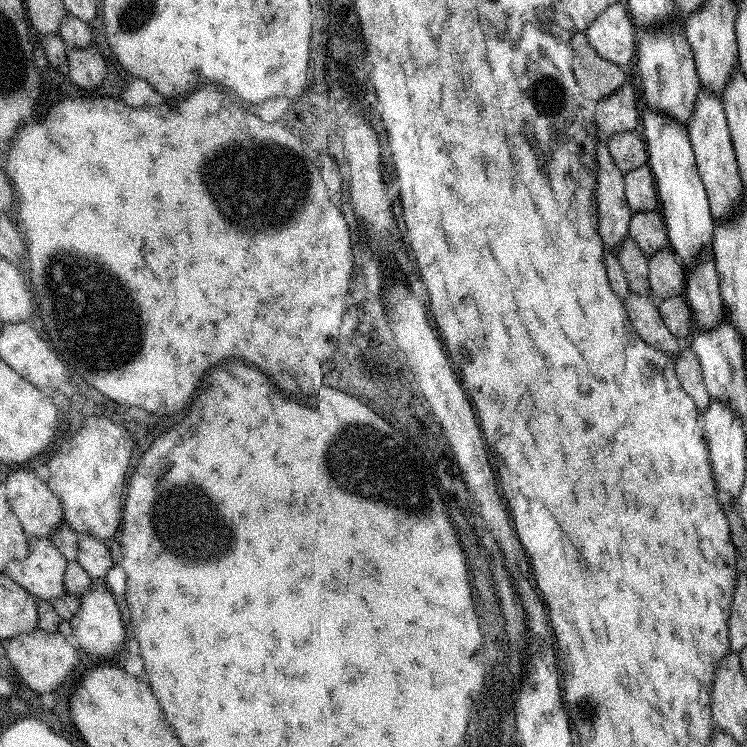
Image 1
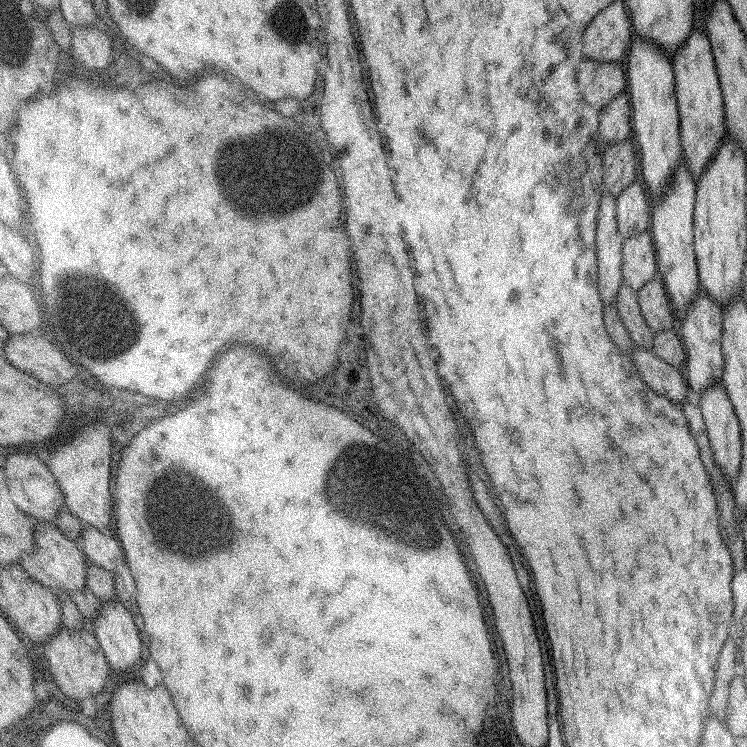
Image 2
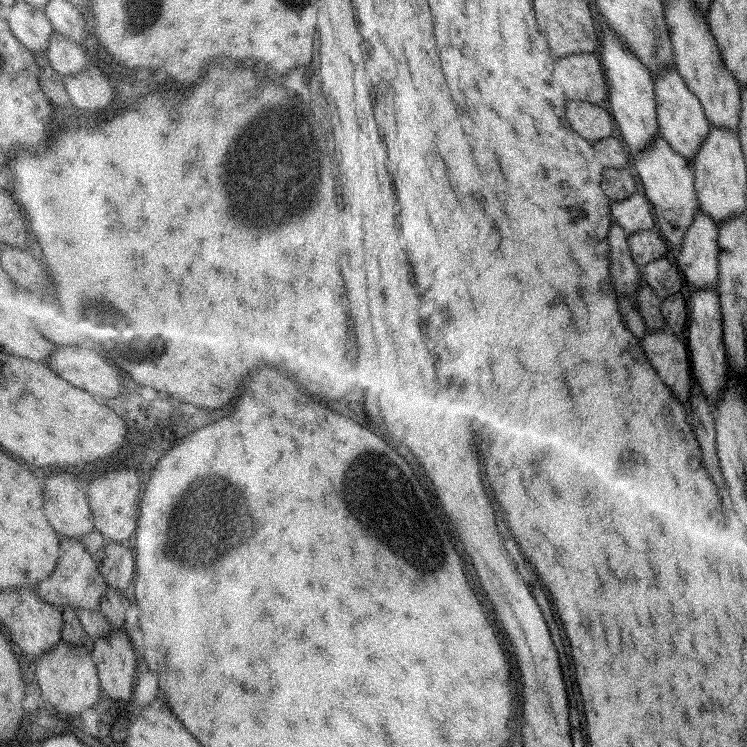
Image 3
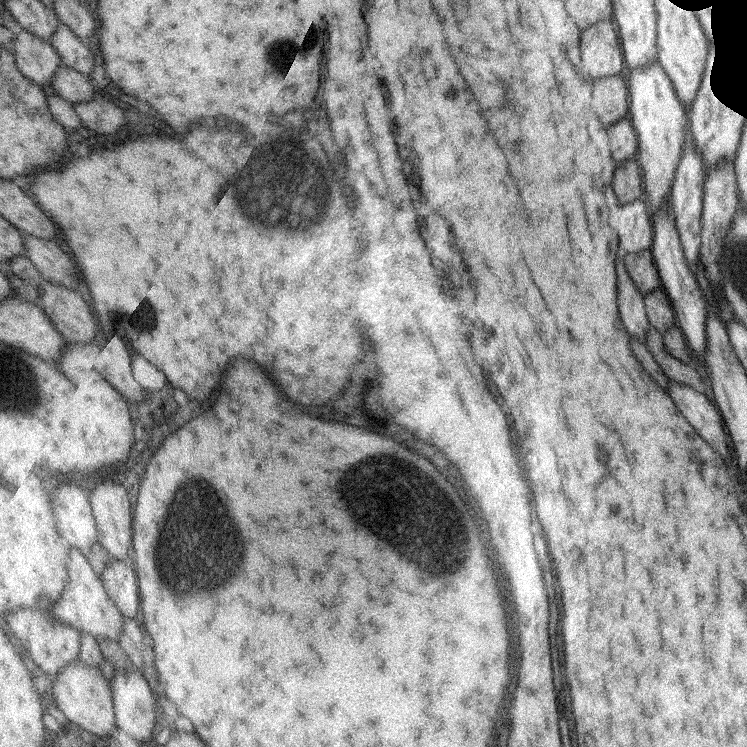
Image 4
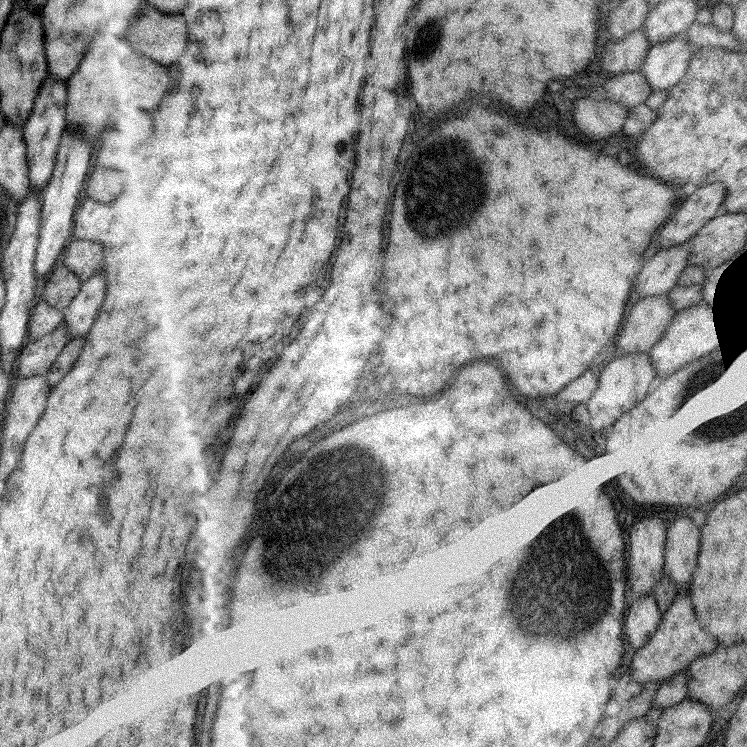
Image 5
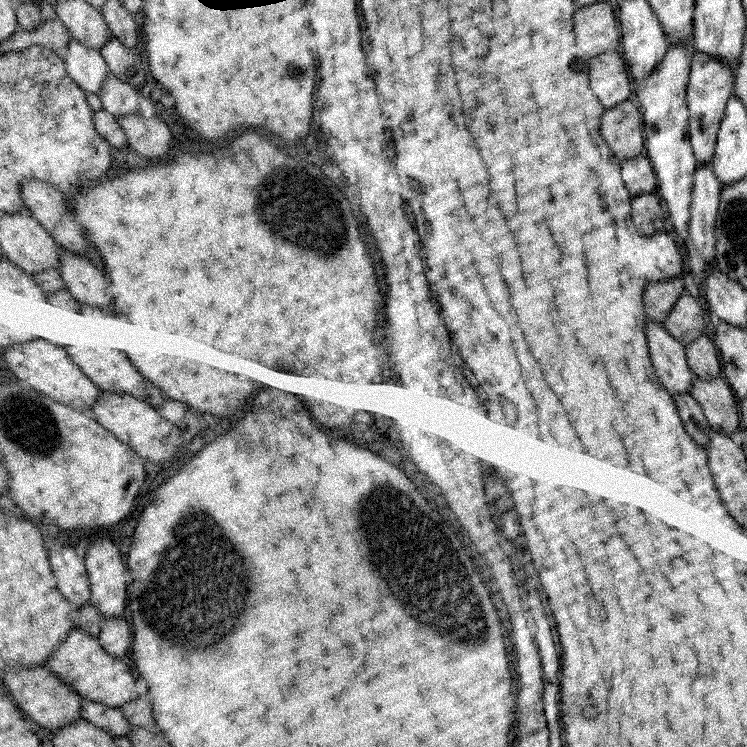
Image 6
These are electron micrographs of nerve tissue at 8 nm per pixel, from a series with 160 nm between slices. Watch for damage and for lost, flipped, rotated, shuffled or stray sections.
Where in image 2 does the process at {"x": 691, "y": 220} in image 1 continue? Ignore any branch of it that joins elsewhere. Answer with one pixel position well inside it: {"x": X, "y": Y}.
{"x": 652, "y": 84}

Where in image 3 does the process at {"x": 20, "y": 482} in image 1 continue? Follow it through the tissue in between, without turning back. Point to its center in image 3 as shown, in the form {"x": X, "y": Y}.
{"x": 65, "y": 498}

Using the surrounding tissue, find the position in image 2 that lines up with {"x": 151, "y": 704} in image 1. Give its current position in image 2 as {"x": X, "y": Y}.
{"x": 159, "y": 689}

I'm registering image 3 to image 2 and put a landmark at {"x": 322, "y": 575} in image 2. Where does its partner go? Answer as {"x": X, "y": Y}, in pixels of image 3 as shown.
{"x": 331, "y": 570}

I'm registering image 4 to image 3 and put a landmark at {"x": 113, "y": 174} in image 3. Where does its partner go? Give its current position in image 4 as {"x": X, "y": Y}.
{"x": 114, "y": 174}

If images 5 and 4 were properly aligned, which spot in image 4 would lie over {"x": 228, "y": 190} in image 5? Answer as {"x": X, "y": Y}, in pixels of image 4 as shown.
{"x": 530, "y": 174}

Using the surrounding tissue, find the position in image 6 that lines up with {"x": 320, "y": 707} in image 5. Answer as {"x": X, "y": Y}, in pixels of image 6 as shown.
{"x": 438, "y": 697}

